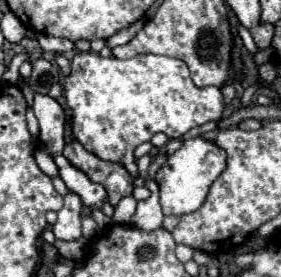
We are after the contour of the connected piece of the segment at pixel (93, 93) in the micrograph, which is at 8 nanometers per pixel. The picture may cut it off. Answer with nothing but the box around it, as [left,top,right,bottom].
[64,52,224,176]

